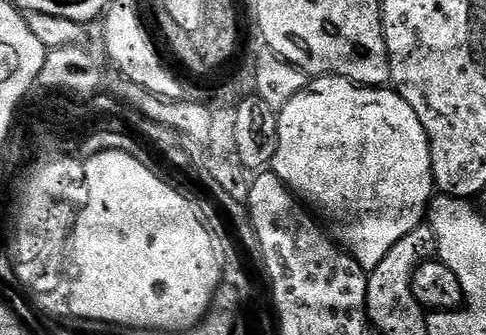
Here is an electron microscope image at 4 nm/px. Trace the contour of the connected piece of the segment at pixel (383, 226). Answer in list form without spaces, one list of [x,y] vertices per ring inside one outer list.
[[[318,77],[309,80],[307,87],[298,91],[298,95],[294,95],[284,108],[278,111],[276,122],[278,123],[278,147],[270,166],[271,172],[276,173],[278,179],[282,179],[282,183],[288,186],[301,202],[307,203],[325,222],[328,220],[332,224],[331,232],[340,248],[346,250],[366,271],[378,267],[382,259],[386,258],[387,252],[425,220],[434,196],[430,143],[418,115],[414,115],[414,107],[410,107],[410,103],[406,103],[406,99],[402,99],[391,88],[355,85],[353,81],[347,81],[345,77]]]

